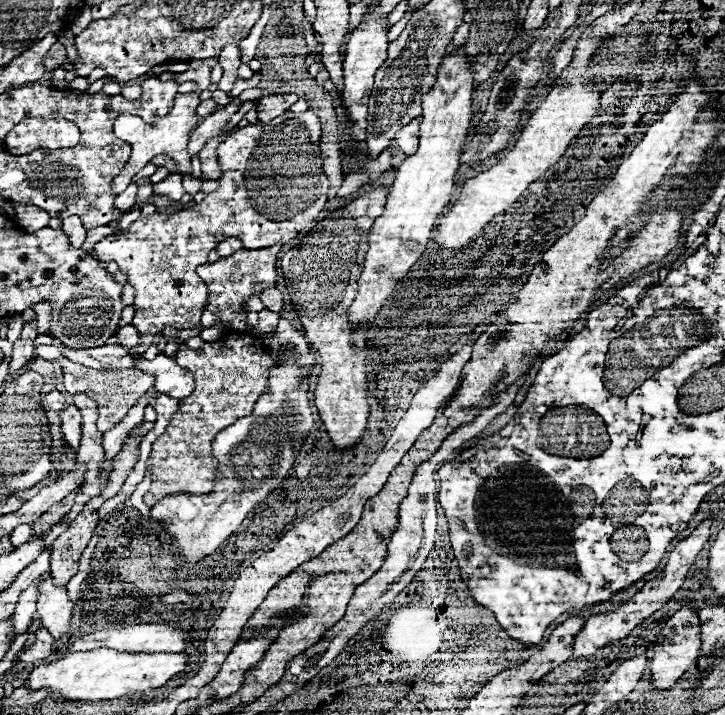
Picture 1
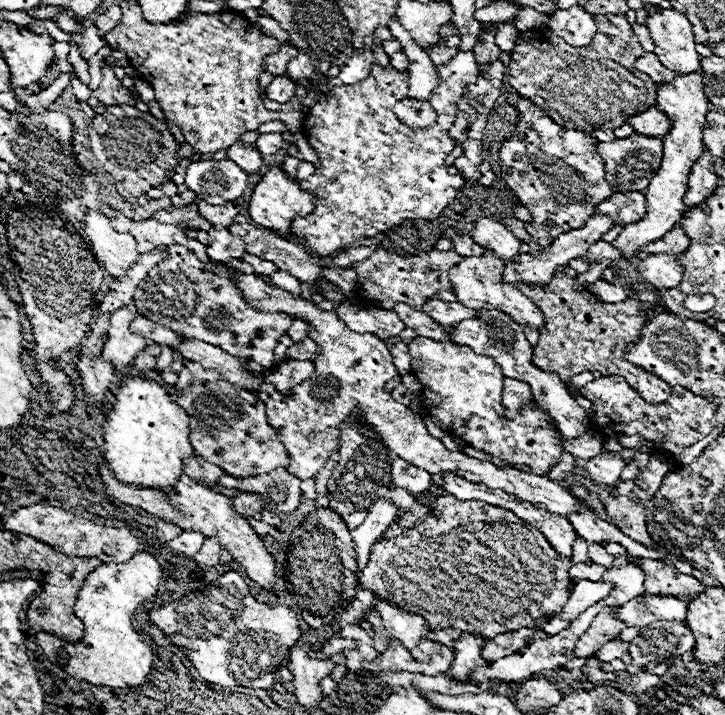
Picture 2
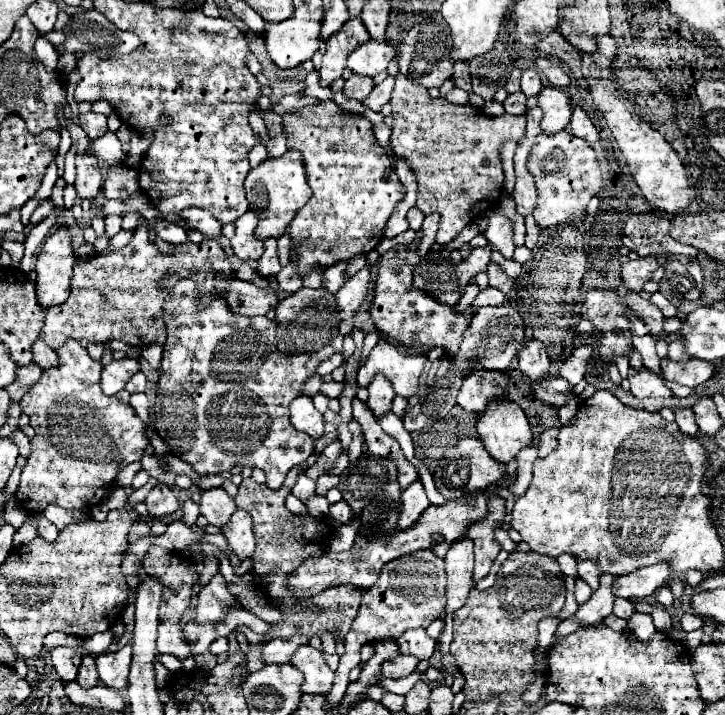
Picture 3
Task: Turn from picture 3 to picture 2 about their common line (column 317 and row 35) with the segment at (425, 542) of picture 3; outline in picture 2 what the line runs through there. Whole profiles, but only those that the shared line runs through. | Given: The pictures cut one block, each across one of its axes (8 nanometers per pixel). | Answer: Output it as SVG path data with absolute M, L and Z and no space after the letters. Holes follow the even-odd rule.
M578 4L570 6L568 10L556 10L550 16L548 28L572 46L588 46L598 30L594 16Z

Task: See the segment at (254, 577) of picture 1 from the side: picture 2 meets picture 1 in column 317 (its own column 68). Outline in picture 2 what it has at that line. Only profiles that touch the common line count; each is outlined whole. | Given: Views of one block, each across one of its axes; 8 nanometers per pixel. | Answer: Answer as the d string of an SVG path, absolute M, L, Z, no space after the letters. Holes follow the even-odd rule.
M34 504L28 508L16 510L4 520L4 530L14 532L14 534L32 536L38 542L44 542L70 558L98 558L104 564L126 562L128 558L132 558L132 554L138 552L138 538L132 536L130 530L100 526L100 524L94 524L92 520L78 518L62 508L44 506L44 504Z

